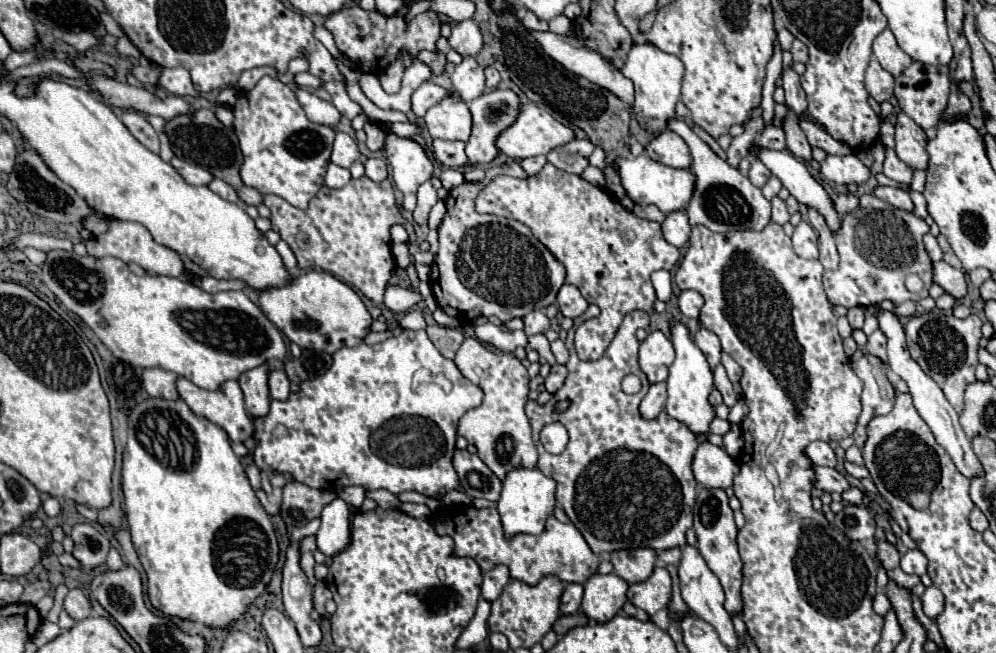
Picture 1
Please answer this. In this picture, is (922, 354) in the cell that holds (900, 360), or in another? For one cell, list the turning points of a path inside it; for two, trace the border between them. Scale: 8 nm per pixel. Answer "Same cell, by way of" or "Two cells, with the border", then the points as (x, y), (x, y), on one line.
Two cells, with the border (905, 329), (907, 348), (911, 358), (919, 364), (927, 376), (930, 376), (939, 385), (949, 404), (959, 414)

